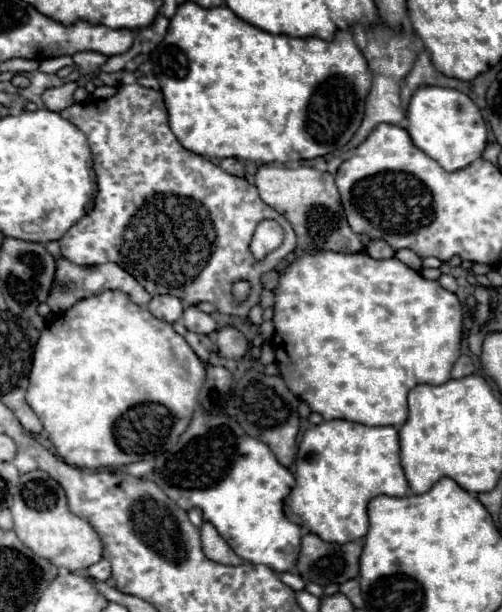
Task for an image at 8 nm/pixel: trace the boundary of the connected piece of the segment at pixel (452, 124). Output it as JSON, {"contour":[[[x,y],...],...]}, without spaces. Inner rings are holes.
{"contour":[[[422,86],[414,92],[408,106],[408,132],[412,142],[434,158],[446,172],[456,172],[478,160],[486,148],[486,124],[478,106],[454,88]]]}

